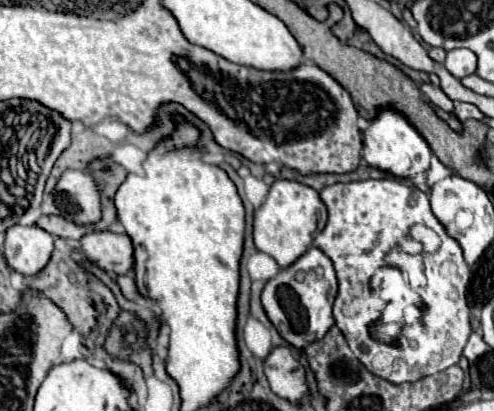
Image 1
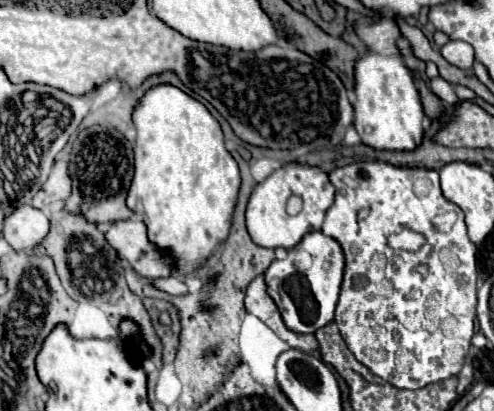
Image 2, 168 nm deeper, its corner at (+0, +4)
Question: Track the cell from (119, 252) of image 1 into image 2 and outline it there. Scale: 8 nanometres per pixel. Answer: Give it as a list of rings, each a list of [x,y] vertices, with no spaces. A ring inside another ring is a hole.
[[[140,217],[126,221],[114,221],[106,231],[106,241],[118,253],[120,259],[126,259],[130,267],[142,277],[166,277],[170,275],[170,263],[148,243],[146,227]]]

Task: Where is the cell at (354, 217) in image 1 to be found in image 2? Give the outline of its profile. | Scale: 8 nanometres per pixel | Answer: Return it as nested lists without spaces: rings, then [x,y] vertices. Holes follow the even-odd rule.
[[[382,161],[352,163],[330,173],[330,181],[336,187],[336,201],[328,209],[322,233],[336,239],[344,251],[346,267],[336,305],[336,323],[356,359],[366,365],[374,375],[392,383],[398,389],[420,389],[428,383],[448,379],[460,373],[464,357],[470,349],[474,335],[474,317],[477,307],[477,248],[470,243],[464,227],[464,215],[442,197],[438,171],[426,169],[400,169]],[[444,211],[456,211],[458,221],[450,233],[434,231],[430,219]],[[400,229],[412,229],[426,237],[426,243],[418,251],[396,251],[388,247],[386,239]],[[418,263],[428,265],[428,275],[420,277],[412,273]]]

